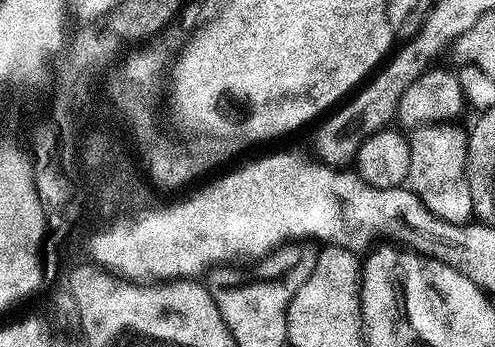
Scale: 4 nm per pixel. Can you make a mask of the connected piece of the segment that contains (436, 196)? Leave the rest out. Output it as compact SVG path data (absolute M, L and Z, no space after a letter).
M429 123L420 126L411 133L410 170L407 187L418 199L436 214L440 220L451 224L466 224L473 219L472 199L466 190L456 192L452 185L452 176L463 177L468 170L468 132L455 128L455 123Z

